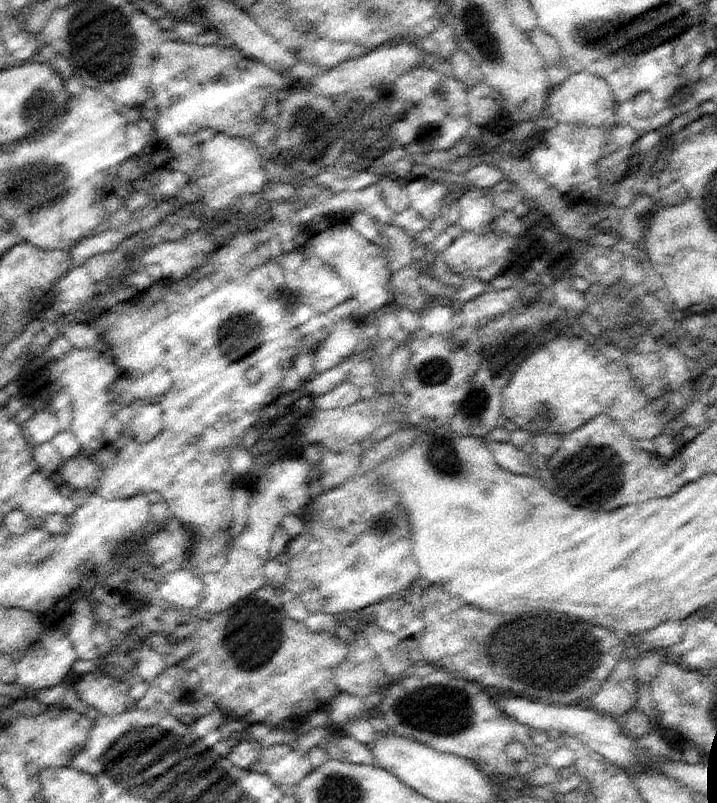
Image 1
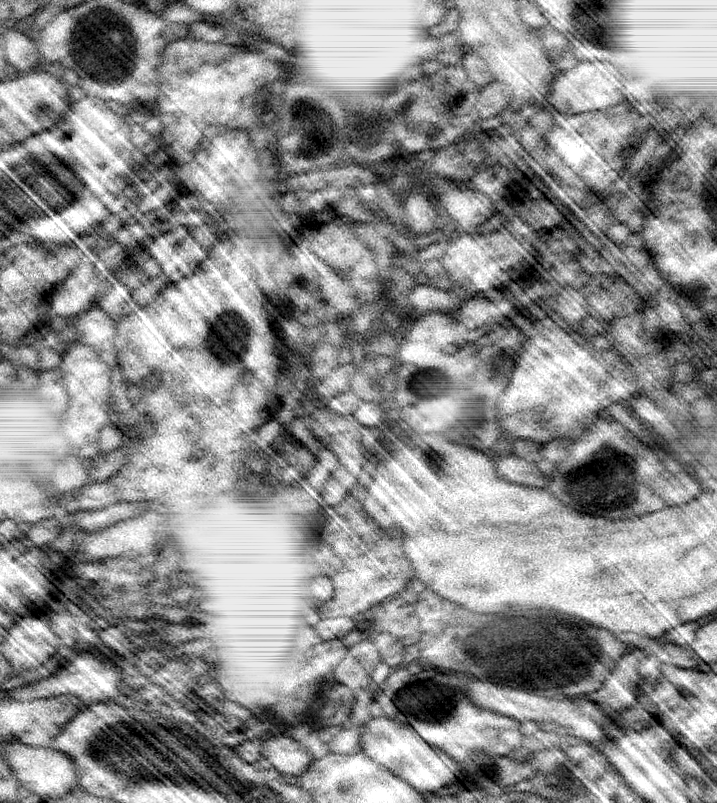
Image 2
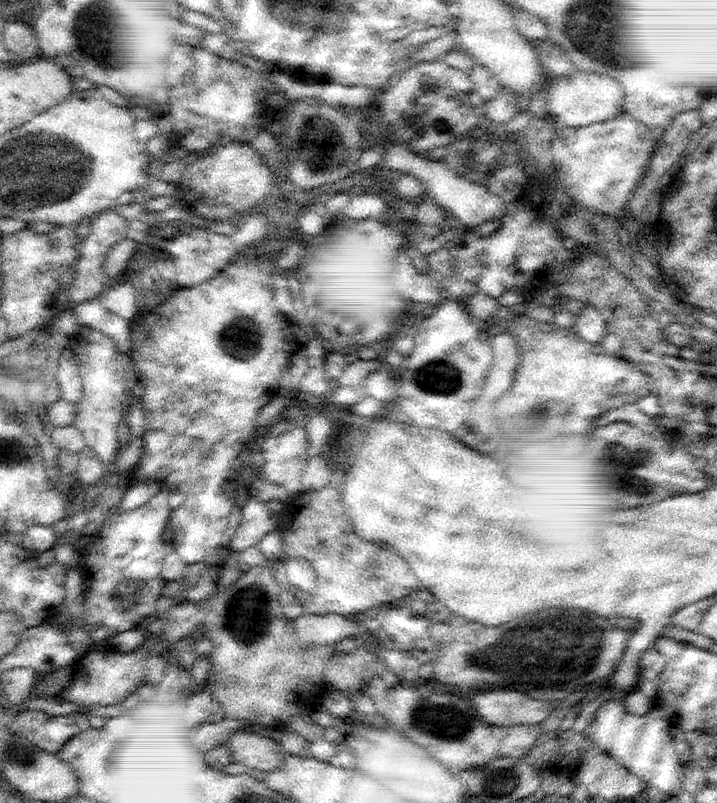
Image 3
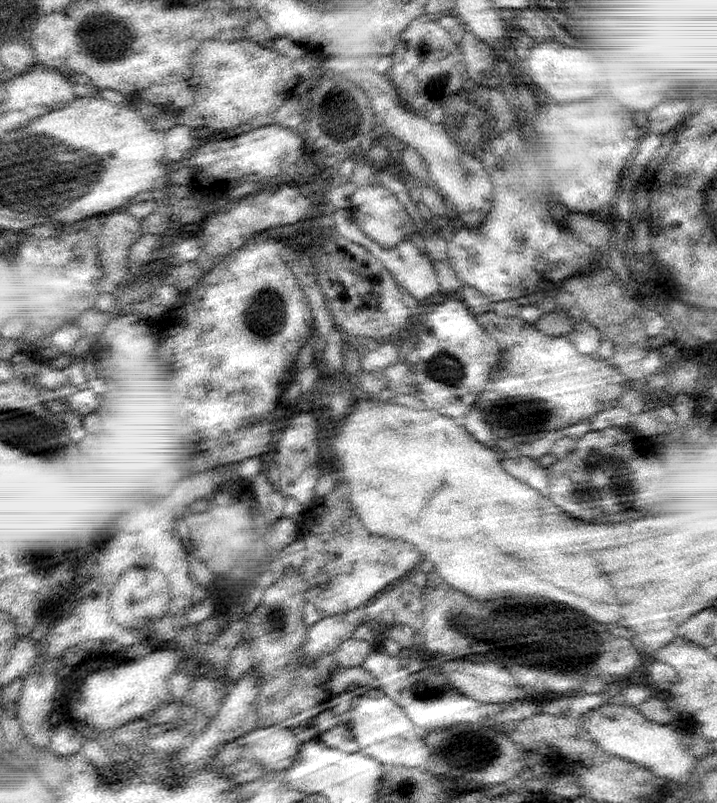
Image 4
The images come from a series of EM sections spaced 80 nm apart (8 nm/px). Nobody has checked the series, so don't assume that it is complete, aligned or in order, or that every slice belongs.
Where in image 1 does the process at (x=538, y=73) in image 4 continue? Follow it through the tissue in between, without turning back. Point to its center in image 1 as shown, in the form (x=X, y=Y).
(x=586, y=100)

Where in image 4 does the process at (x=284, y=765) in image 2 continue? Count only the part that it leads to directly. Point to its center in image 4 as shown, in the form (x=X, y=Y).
(x=279, y=748)

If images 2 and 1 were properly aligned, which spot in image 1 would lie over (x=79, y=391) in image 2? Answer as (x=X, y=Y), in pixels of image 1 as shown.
(x=87, y=389)

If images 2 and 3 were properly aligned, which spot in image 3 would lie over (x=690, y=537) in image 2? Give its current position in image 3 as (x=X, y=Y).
(x=690, y=521)

